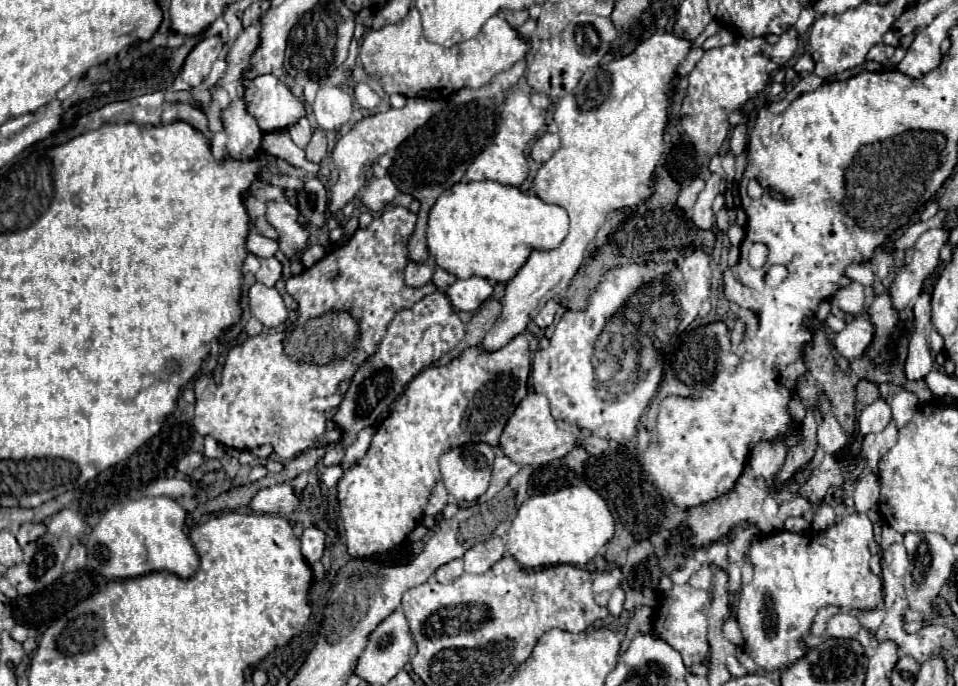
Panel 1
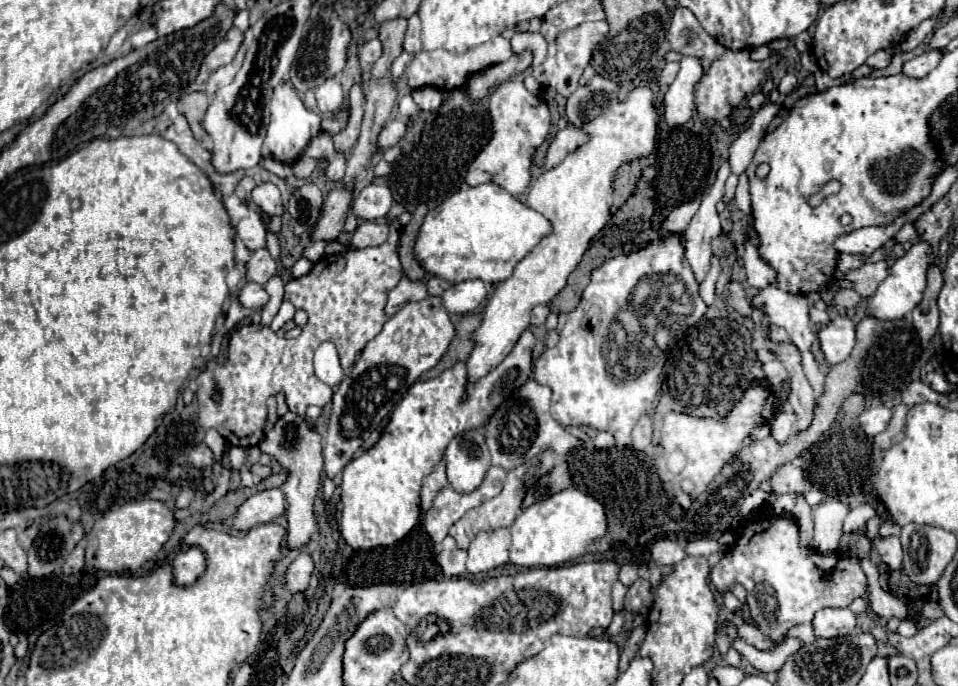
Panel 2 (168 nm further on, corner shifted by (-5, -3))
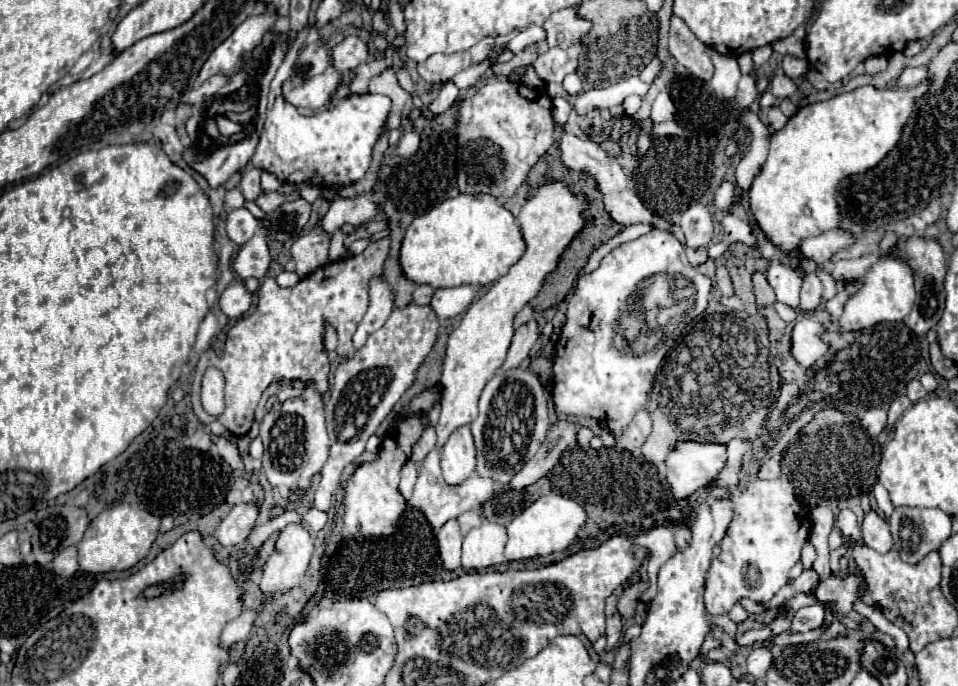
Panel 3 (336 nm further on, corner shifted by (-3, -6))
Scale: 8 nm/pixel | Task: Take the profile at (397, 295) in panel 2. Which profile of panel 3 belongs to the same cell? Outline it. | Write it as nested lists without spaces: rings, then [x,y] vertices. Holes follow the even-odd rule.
[[[370,280],[370,308],[364,314],[356,334],[354,334],[354,346],[362,348],[366,338],[380,330],[386,318],[390,316],[394,308],[394,294],[390,294],[390,286],[386,286],[384,280]]]

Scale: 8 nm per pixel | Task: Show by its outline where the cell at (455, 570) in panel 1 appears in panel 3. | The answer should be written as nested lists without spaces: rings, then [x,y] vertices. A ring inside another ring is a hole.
[[[448,520],[438,532],[438,550],[446,570],[460,568],[462,556],[462,534],[456,520]]]

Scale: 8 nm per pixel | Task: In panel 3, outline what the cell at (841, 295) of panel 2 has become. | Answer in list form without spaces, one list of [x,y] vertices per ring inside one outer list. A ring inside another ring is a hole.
[[[816,272],[816,274],[818,274],[818,278],[820,278],[820,280],[822,280],[822,284],[824,284],[822,298],[824,298],[824,300],[834,298],[834,294],[836,294],[836,280],[834,280],[828,272]]]

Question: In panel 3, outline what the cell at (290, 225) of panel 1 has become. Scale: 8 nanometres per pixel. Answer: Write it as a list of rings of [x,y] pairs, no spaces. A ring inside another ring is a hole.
[[[252,168],[252,170],[246,170],[242,174],[242,194],[246,200],[256,200],[260,194],[262,194],[262,188],[260,188],[260,176],[262,174],[261,170],[258,168]]]

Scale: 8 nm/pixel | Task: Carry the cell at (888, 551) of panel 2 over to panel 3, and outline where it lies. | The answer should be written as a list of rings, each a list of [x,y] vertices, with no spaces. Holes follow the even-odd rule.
[[[872,510],[870,514],[864,516],[864,522],[862,522],[862,534],[864,534],[866,546],[878,550],[880,554],[890,552],[892,546],[894,546],[888,524],[886,524],[874,510]]]

